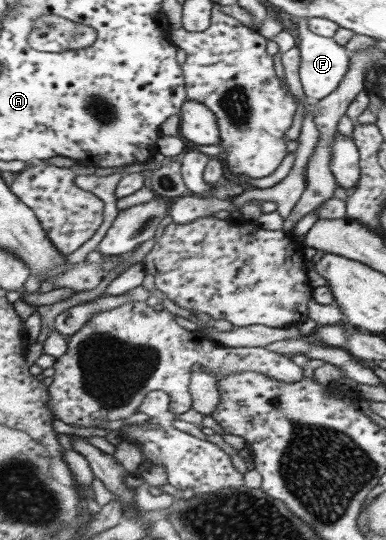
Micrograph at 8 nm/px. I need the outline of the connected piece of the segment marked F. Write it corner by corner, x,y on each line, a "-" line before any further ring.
297,18
299,43
296,47
300,54
298,75
303,94
311,101
318,101
340,85
348,69
350,54
344,45
337,44
332,38
313,34
308,29
307,19

